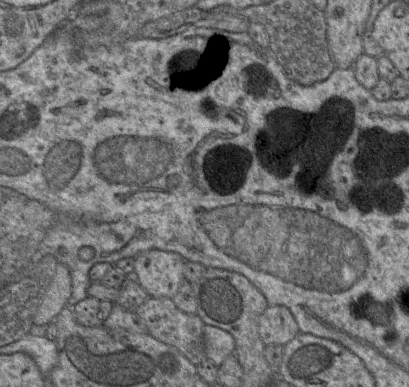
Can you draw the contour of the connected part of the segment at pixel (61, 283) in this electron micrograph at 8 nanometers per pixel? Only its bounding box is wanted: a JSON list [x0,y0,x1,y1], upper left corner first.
[34,263,72,325]

